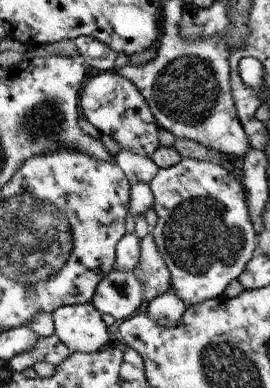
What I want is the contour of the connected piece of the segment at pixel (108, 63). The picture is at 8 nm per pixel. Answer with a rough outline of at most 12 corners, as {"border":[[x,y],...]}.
{"border":[[86,35],[75,38],[92,72],[114,70],[118,54]]}

